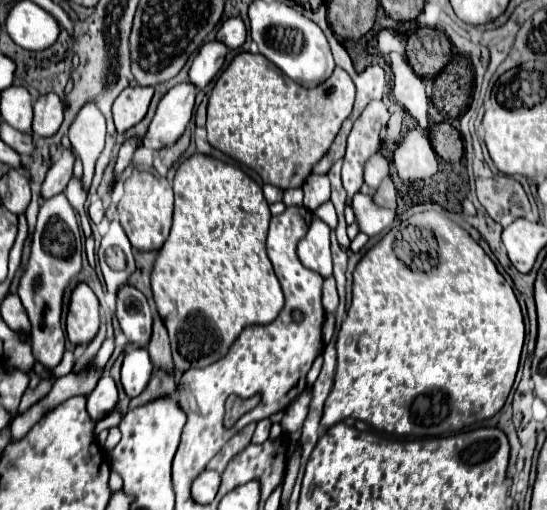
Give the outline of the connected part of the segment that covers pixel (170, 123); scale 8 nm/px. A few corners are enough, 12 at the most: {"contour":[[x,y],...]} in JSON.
{"contour":[[196,86],[166,92],[144,146],[174,144],[192,118]]}

